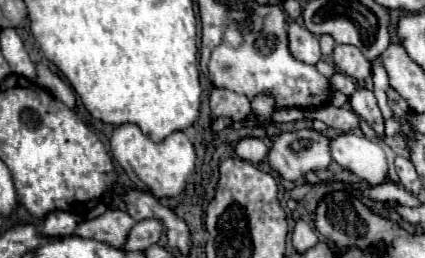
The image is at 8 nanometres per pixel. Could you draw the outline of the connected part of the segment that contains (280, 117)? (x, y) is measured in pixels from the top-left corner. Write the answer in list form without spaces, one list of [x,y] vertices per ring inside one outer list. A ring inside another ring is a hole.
[[[282,107],[270,115],[272,123],[290,123],[290,121],[298,121],[298,119],[304,119],[304,115],[296,107]]]

